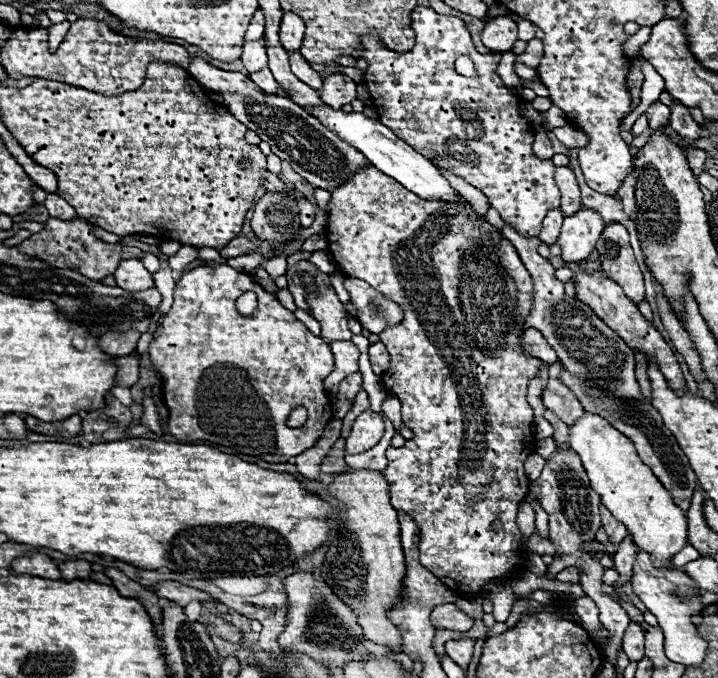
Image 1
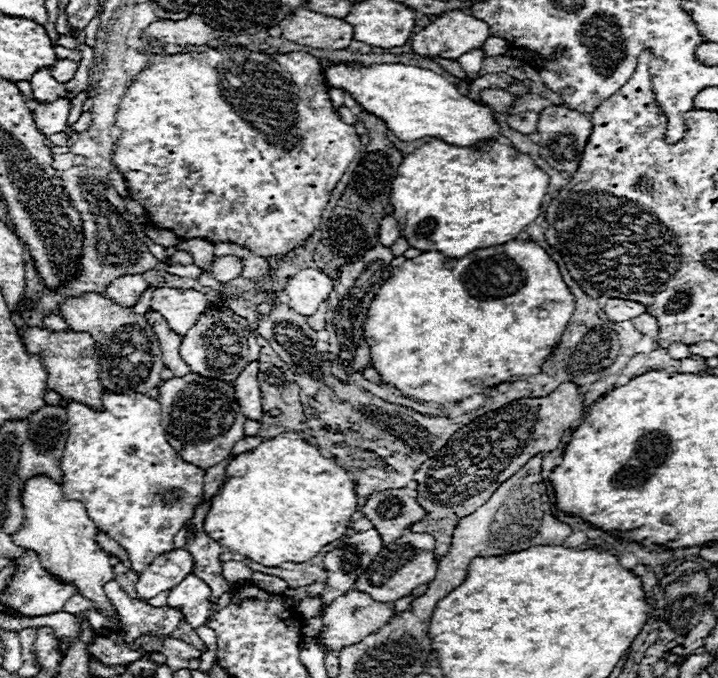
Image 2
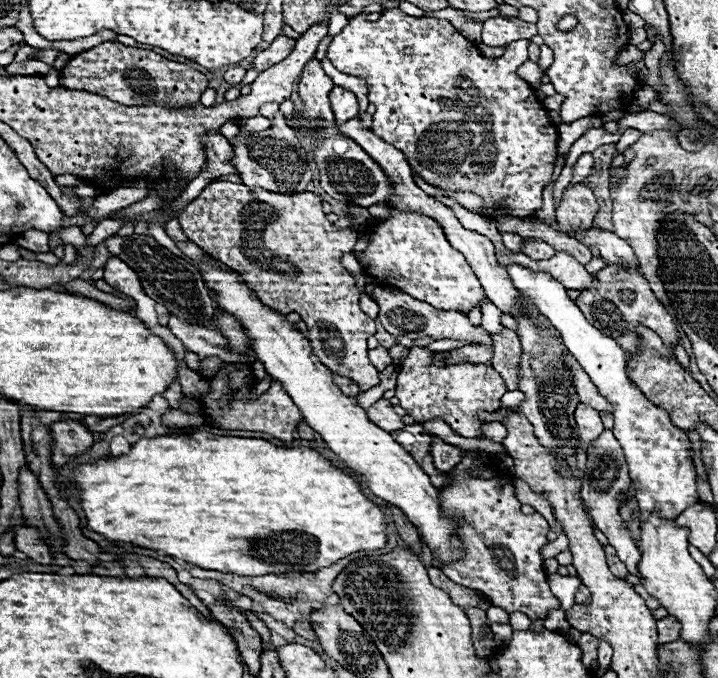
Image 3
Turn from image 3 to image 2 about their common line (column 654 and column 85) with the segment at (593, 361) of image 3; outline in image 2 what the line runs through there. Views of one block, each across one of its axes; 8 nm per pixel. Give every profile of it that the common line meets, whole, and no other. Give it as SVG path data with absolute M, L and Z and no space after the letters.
M104 392L102 394L102 404L104 404L104 410L102 412L96 412L92 408L88 408L86 404L80 404L80 402L70 402L68 404L68 442L66 442L66 448L64 448L64 456L62 456L62 472L64 472L64 480L62 480L62 490L64 490L64 496L68 500L78 500L84 504L86 508L86 514L90 516L90 520L96 524L98 530L104 530L112 540L116 540L126 552L128 552L128 558L130 562L134 564L132 570L134 572L144 572L146 566L156 558L160 556L162 552L170 552L174 548L174 536L178 534L178 530L194 518L194 510L196 506L204 500L204 470L194 466L194 464L186 464L180 454L168 444L166 440L166 432L160 424L160 404L152 398L148 398L146 394L112 394L112 392Z

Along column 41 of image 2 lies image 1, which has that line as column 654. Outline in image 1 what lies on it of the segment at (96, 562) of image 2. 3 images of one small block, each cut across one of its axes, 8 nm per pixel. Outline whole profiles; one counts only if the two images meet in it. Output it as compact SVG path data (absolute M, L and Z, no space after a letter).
M584 412L584 416L570 426L568 442L570 442L570 448L574 448L574 452L580 456L582 466L590 476L590 484L594 492L602 496L602 504L614 514L614 518L626 524L638 548L650 552L656 564L672 564L672 556L686 546L686 516L680 512L678 506L674 506L674 502L670 500L670 494L660 484L660 480L650 472L650 468L646 468L642 460L638 460L634 444L622 432L618 432L610 422L606 422L602 416L590 414L590 412Z

